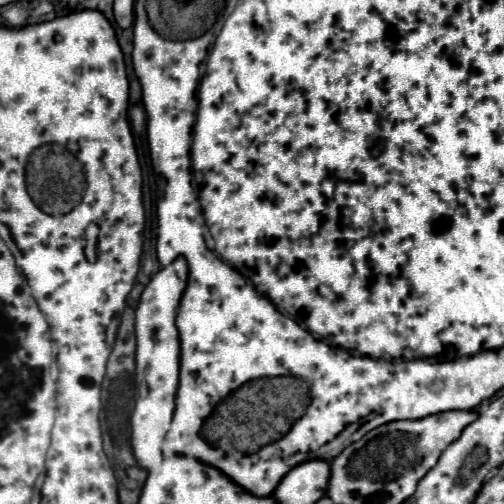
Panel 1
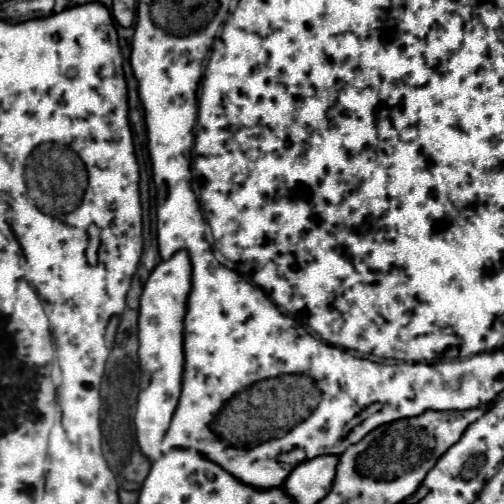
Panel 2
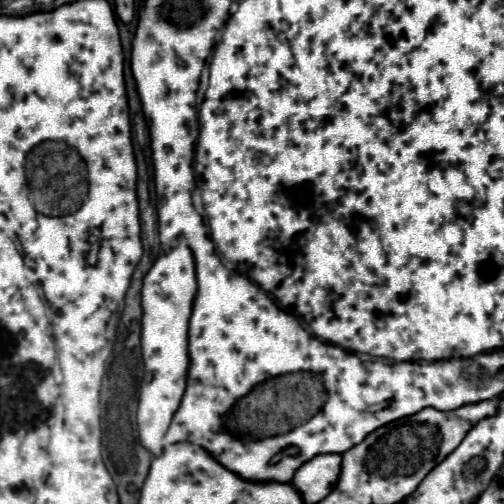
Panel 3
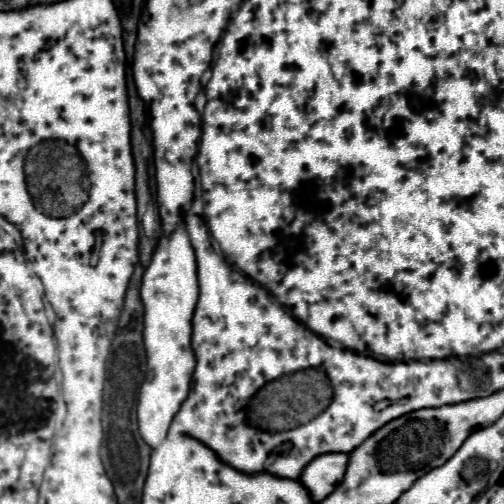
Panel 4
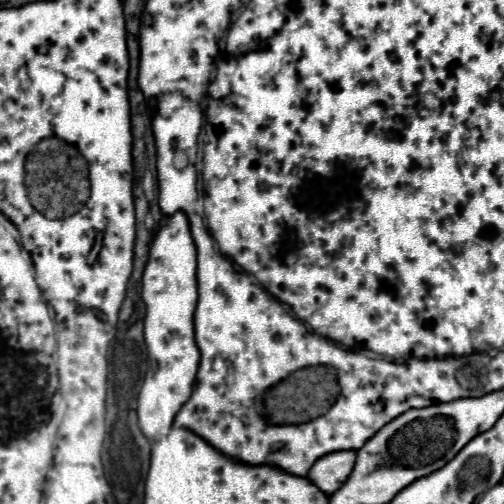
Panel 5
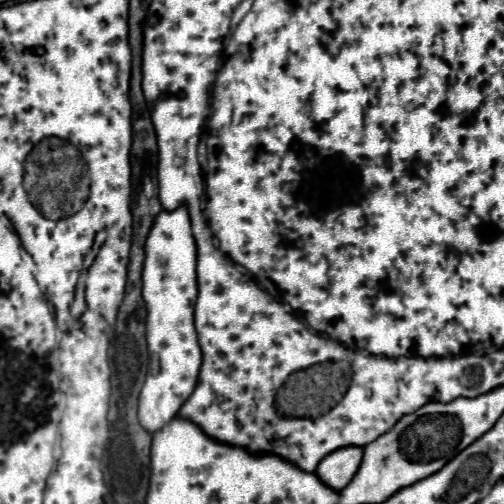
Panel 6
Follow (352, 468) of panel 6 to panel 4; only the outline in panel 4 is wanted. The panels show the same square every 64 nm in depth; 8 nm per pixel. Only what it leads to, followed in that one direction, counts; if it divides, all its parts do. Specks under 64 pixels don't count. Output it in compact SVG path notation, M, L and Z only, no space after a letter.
M322 454L316 456L308 468L304 468L304 476L300 476L300 482L308 488L314 502L322 502L326 496L330 496L344 480L344 472L348 466L348 454Z

